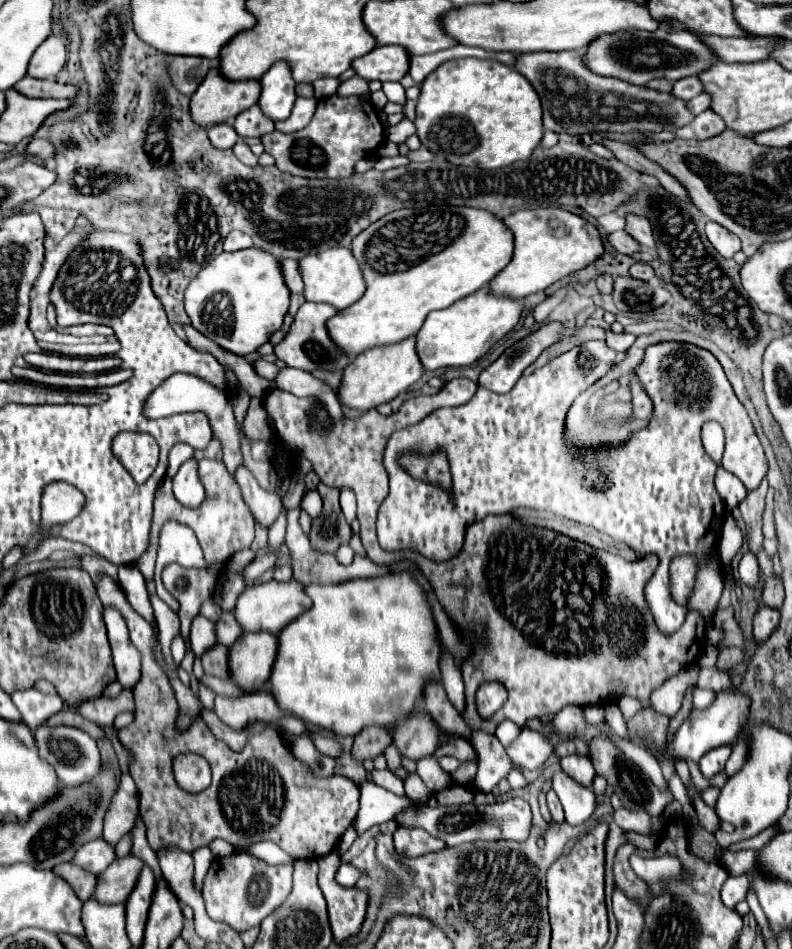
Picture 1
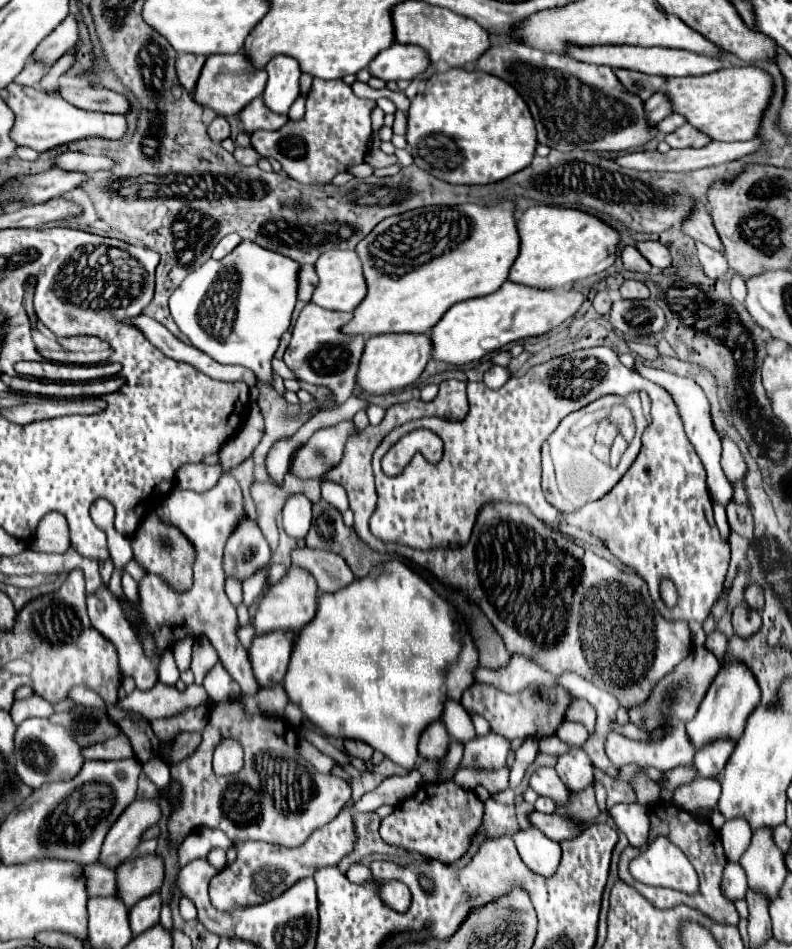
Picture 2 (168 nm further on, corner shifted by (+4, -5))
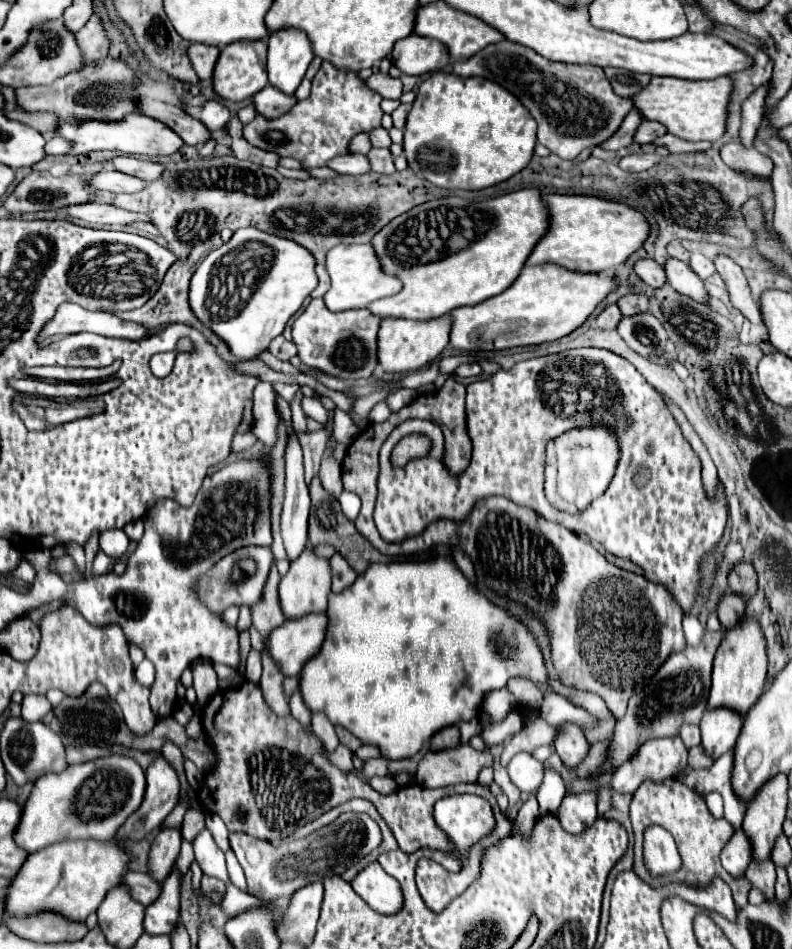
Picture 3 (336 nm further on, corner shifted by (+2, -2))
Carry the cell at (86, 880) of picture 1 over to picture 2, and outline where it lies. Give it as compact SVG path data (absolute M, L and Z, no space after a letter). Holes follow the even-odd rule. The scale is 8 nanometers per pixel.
M96 861L84 867L88 879L88 895L90 897L114 897L116 895L116 869L106 867Z

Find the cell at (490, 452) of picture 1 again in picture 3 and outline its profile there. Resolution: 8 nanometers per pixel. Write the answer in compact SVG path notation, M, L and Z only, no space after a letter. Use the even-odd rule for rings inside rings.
M574 348L560 354L550 354L542 358L532 358L518 362L512 370L500 370L486 380L478 380L466 386L466 412L470 416L468 432L474 444L470 466L462 474L450 474L444 464L444 438L438 424L430 420L406 420L402 422L384 442L380 450L380 474L378 474L378 500L374 510L374 520L380 536L386 542L402 542L406 538L420 536L428 524L436 520L462 522L482 498L502 494L520 506L528 506L546 520L564 524L566 528L600 542L610 554L632 560L644 570L644 578L664 586L672 598L680 604L682 612L688 614L694 606L700 584L702 570L700 564L706 554L710 554L720 542L727 524L727 496L723 484L718 481L716 494L706 498L700 478L700 458L692 450L690 442L682 436L680 426L668 412L662 396L650 386L642 374L626 362L622 356L602 350L602 348ZM592 422L606 422L620 432L620 462L610 488L600 500L594 500L588 510L568 516L564 512L552 512L544 496L544 458L546 442L554 436L564 434L570 428L586 426ZM422 432L432 438L434 446L428 456L408 462L404 468L390 466L390 452L398 440L406 434Z

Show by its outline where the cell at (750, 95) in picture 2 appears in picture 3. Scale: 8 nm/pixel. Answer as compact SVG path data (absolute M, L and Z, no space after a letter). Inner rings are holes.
M730 76L714 80L682 80L682 78L652 78L650 84L636 94L634 106L646 120L662 122L670 134L686 140L710 140L718 142L726 134L728 106L732 98L734 82Z

